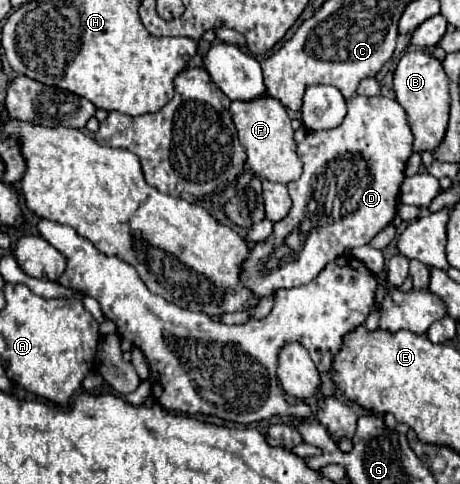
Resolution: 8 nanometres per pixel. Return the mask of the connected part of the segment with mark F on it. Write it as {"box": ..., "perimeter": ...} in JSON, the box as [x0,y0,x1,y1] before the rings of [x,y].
{"box":[229,94,301,184],"perimeter":[[[263,94],[261,98],[253,98],[249,102],[233,100],[229,114],[235,122],[239,142],[247,152],[247,164],[257,178],[287,184],[301,176],[301,160],[295,154],[291,118],[287,116],[285,106],[277,98]]]}

